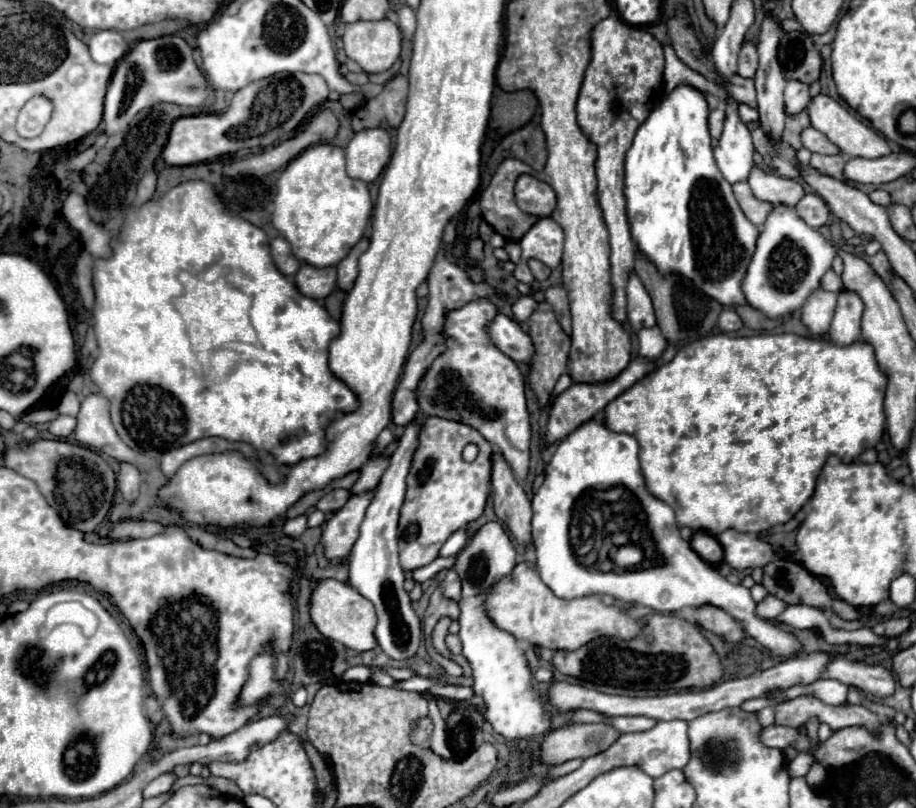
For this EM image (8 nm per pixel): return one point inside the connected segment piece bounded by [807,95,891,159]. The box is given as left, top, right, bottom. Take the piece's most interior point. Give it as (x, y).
(855, 139)

